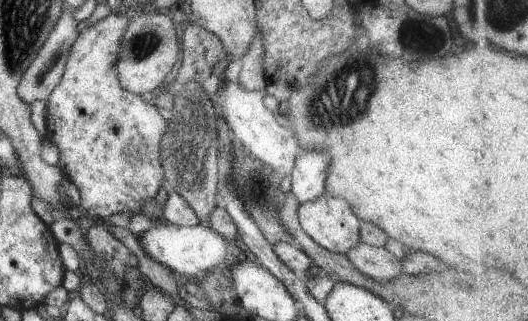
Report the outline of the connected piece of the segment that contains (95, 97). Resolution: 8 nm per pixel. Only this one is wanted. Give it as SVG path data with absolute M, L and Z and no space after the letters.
M105 16L101 21L94 23L92 27L85 28L77 36L77 39L73 42L65 71L63 72L61 81L57 84L57 87L51 91L48 99L46 100L46 131L47 141L53 144L59 150L58 166L62 169L63 175L77 186L80 193L80 207L87 210L93 217L97 219L103 219L107 221L111 215L119 213L119 211L126 213L130 216L135 213L140 213L141 203L148 199L156 197L157 192L163 186L170 196L176 192L174 187L166 179L164 179L164 167L162 164L162 136L169 129L170 119L169 116L162 112L161 109L156 108L154 102L147 102L141 98L139 94L127 91L120 85L120 79L115 71L115 64L119 57L120 45L124 36L124 31L127 29L128 23L131 21L131 16Z

